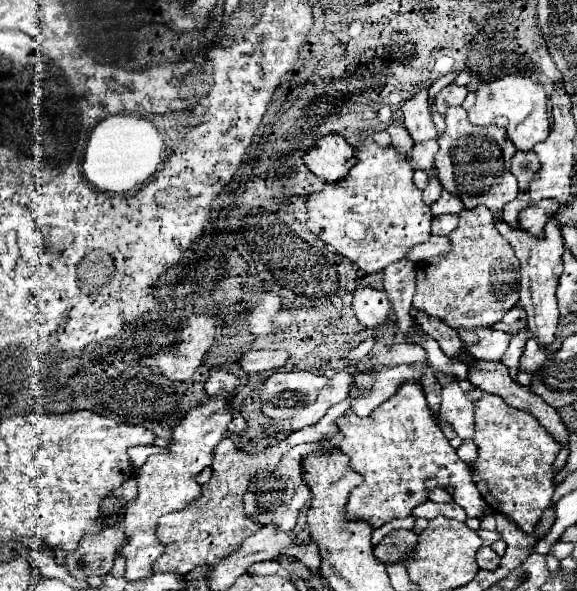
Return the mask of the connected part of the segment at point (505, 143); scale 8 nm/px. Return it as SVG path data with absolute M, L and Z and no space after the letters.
M448 108L446 110L446 130L440 134L438 144L440 150L434 156L436 168L440 172L442 186L458 194L466 208L474 208L484 204L492 212L504 208L504 204L512 202L518 196L518 182L514 176L500 176L502 170L508 168L510 156L516 152L514 144L504 136L502 128L490 126L474 126L468 122L468 114L464 108Z

